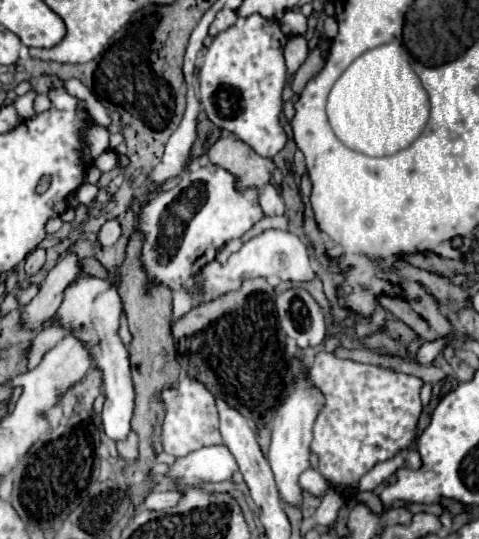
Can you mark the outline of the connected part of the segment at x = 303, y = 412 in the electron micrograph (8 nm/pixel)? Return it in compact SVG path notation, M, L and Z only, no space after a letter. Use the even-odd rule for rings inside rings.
M302 378L292 386L290 396L278 408L276 418L272 422L272 442L270 442L270 448L268 448L268 464L274 472L276 486L278 486L278 492L280 492L280 500L286 502L286 504L292 504L294 508L302 506L302 492L304 490L300 488L298 478L304 470L310 468L312 426L314 426L314 420L316 420L316 414L318 414L322 402L324 402L322 394Z

